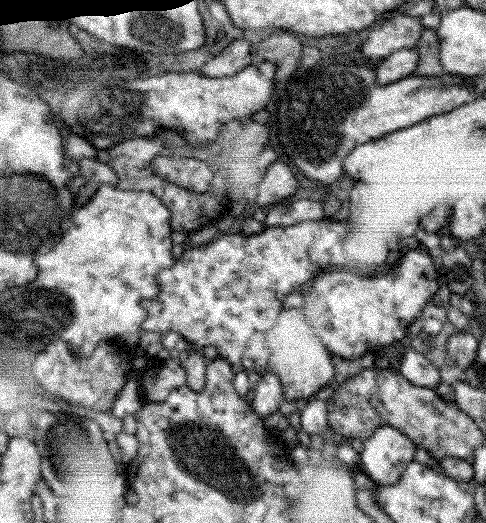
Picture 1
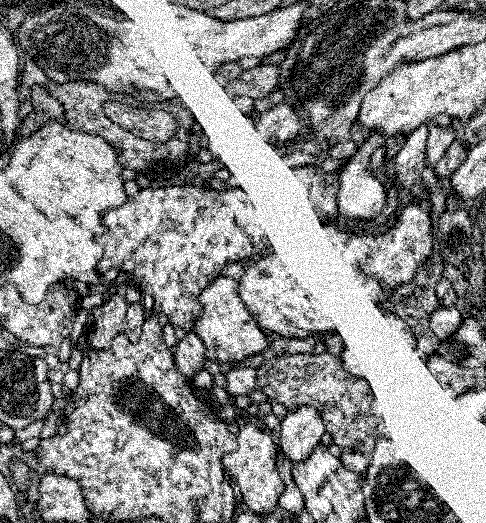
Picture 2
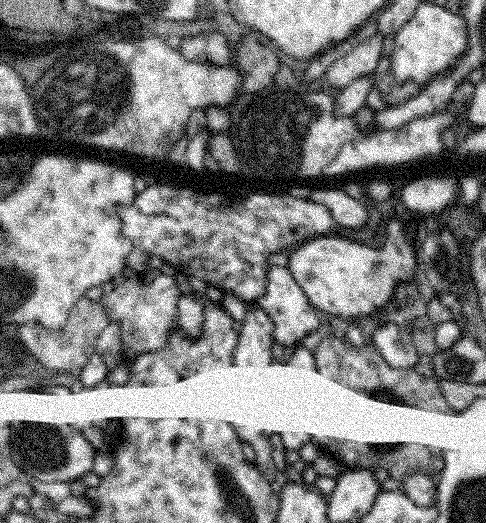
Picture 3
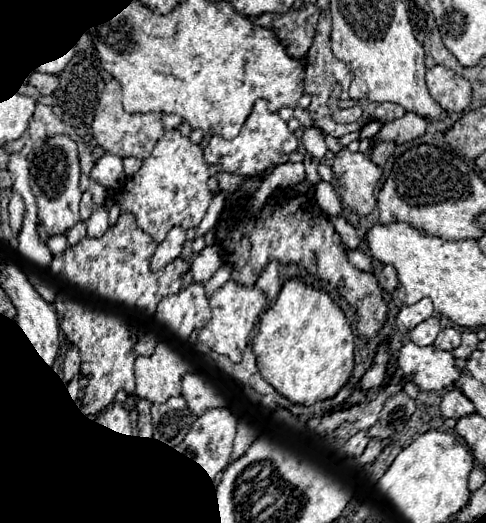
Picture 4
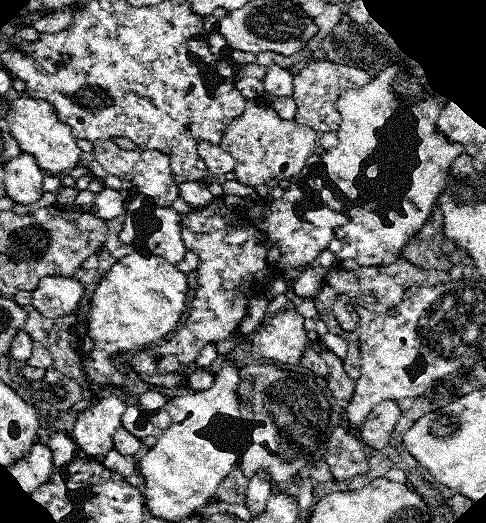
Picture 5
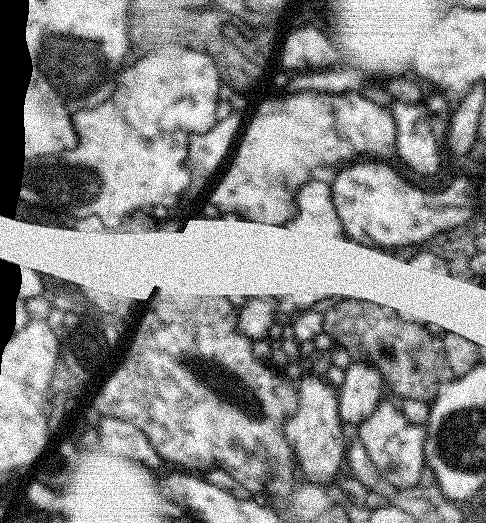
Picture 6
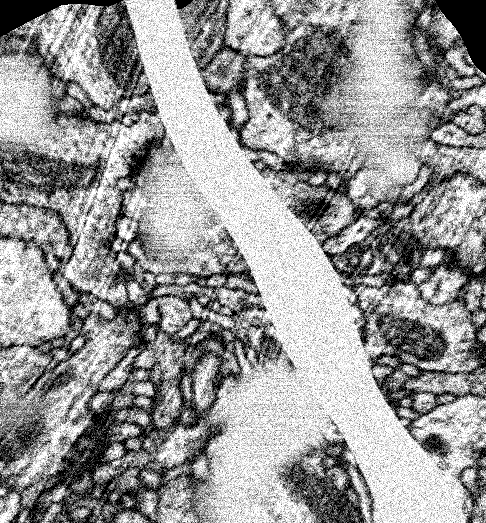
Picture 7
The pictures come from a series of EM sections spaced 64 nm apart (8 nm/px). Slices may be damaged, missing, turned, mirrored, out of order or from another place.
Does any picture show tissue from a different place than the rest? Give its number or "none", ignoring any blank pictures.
7

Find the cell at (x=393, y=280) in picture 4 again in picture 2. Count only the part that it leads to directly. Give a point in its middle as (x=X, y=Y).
(x=345, y=151)

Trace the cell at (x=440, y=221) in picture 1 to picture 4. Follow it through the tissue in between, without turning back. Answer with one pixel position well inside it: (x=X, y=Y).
(x=450, y=338)

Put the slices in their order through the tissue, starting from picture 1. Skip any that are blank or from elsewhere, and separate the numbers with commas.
1, 2, 6, 3, 5, 4

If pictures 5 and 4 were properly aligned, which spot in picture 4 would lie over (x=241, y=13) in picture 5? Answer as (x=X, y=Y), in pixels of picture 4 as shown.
(x=42, y=202)

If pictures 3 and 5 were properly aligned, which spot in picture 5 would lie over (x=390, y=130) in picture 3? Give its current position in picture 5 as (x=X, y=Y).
(x=204, y=495)

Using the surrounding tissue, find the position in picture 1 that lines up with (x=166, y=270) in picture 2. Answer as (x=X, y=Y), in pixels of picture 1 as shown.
(x=220, y=324)

